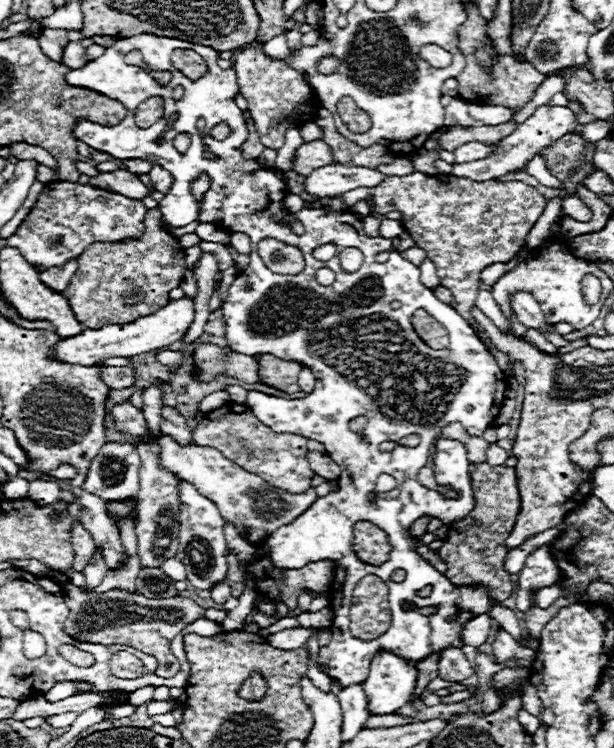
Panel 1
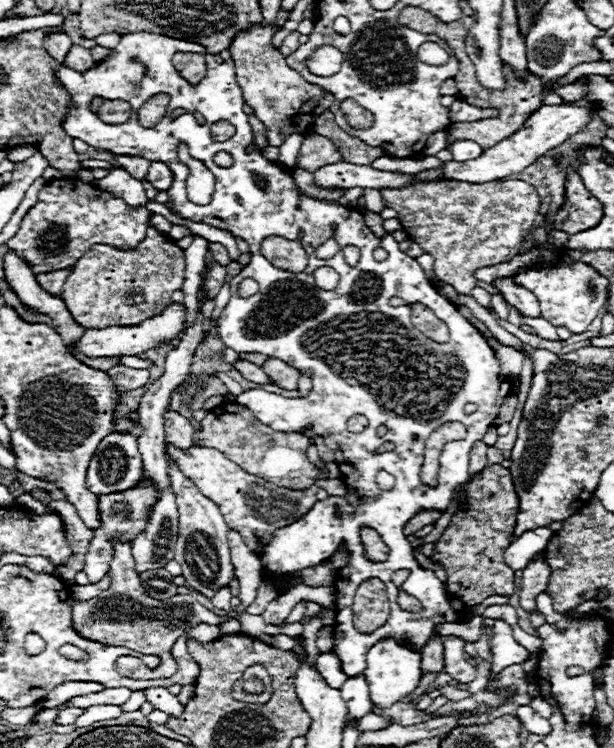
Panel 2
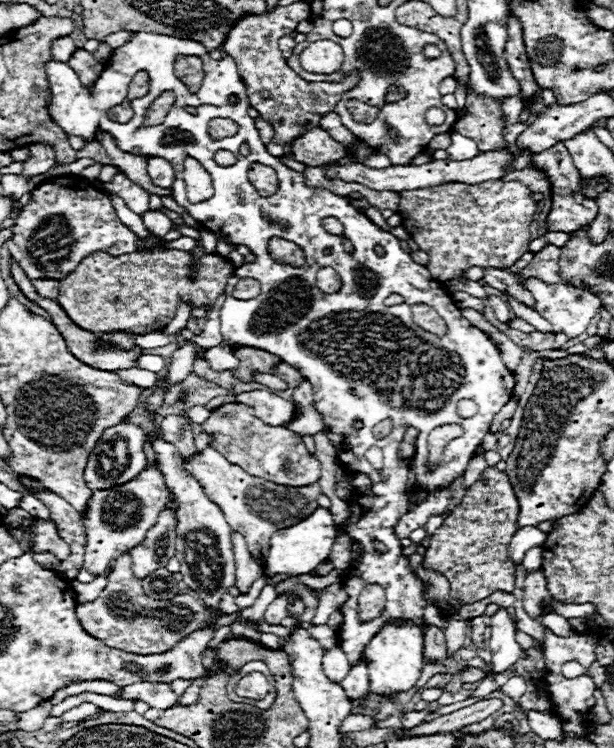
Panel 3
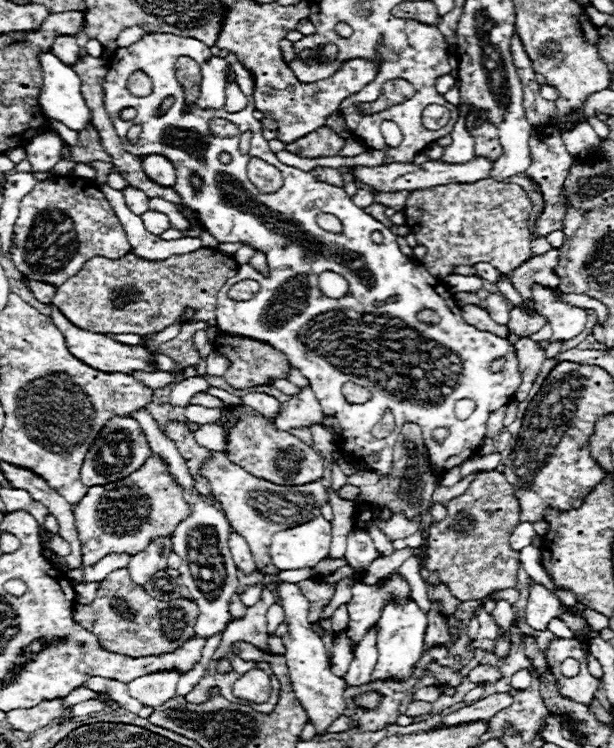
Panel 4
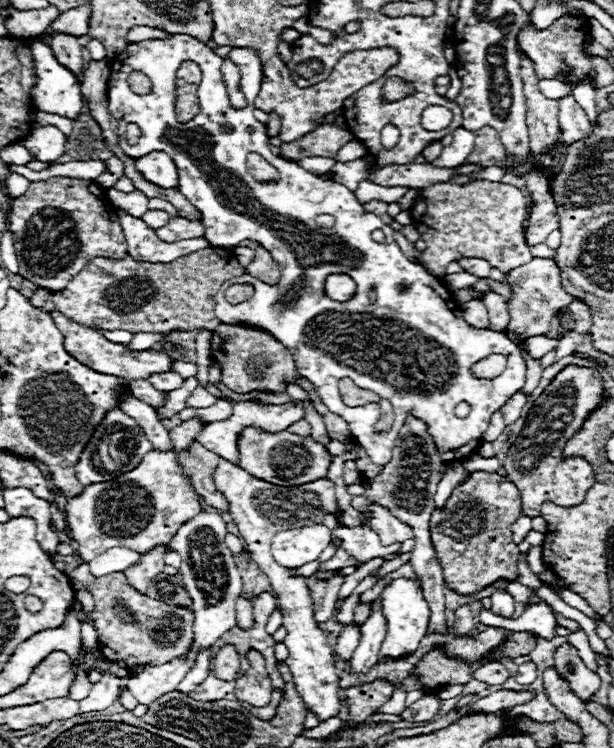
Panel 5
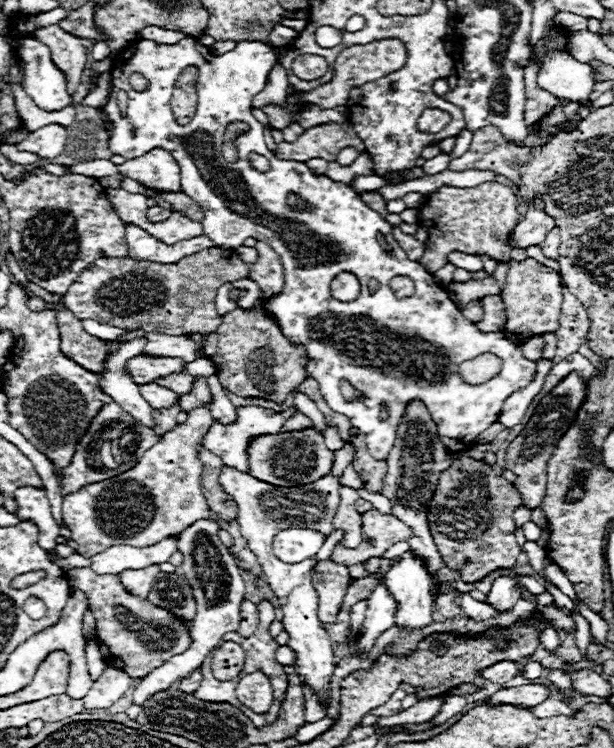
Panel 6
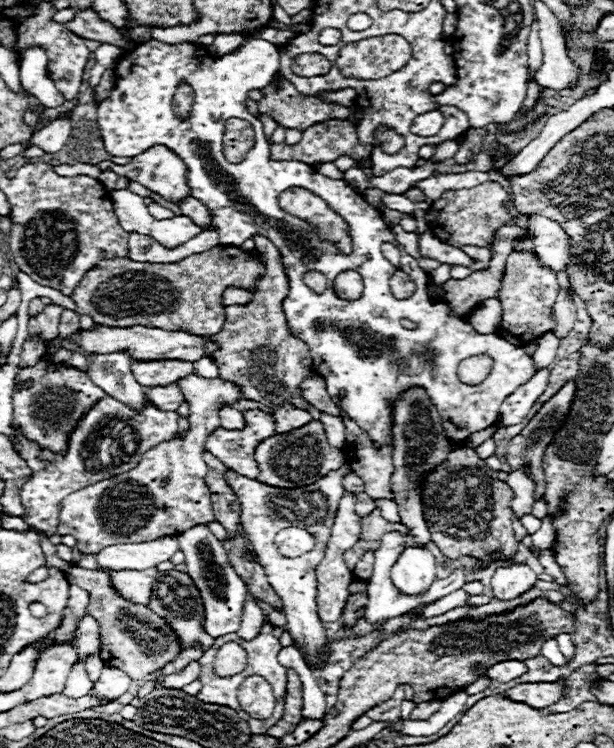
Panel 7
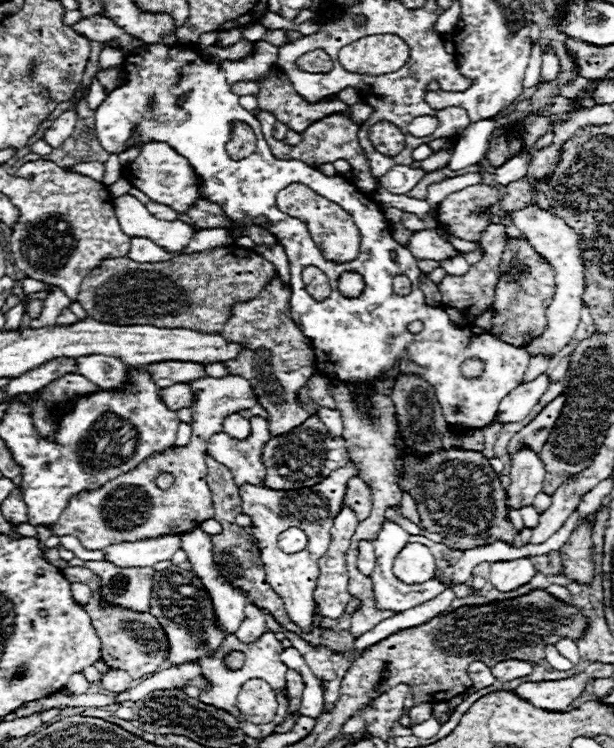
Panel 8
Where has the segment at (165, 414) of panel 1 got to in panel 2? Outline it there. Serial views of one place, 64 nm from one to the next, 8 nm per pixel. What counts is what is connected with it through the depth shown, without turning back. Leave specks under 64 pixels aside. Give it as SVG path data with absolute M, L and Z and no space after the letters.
M166 412L164 432L166 432L166 444L174 444L180 450L194 446L194 428L178 412Z

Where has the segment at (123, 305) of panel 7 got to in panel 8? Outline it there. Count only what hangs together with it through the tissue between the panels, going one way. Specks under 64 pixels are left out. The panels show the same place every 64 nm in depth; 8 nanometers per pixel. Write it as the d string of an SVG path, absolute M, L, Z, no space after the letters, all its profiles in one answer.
M224 246L204 252L180 254L164 262L134 262L130 258L108 258L96 270L92 270L82 282L78 304L94 318L110 324L158 324L160 328L194 328L196 332L214 332L220 334L230 310L236 302L254 300L262 288L274 278L276 268L272 262L262 258L250 248L242 246Z

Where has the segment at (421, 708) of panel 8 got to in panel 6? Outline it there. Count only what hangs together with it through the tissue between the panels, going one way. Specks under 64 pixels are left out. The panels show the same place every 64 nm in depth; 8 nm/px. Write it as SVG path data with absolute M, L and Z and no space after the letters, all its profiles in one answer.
M426 698L416 702L412 708L392 716L392 718L380 718L380 722L388 722L388 724L420 724L420 722L428 722L432 720L442 706L442 698Z

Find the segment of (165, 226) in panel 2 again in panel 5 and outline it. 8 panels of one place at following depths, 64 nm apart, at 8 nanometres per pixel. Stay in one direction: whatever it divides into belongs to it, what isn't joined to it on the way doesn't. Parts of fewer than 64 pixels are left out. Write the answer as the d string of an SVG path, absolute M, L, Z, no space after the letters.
M148 210L148 212L142 216L142 220L146 222L148 228L160 228L162 224L168 222L168 218L170 218L170 214L164 212L164 210Z

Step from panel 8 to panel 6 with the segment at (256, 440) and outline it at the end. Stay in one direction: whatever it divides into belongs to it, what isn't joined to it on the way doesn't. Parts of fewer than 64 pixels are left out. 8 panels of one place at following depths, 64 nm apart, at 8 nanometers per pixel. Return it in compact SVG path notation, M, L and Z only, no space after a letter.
M240 406L236 408L238 412L238 420L234 424L214 424L210 428L210 432L204 436L202 440L202 446L210 452L214 452L216 456L222 458L222 462L226 466L232 466L240 472L250 472L250 466L248 466L248 446L250 446L250 440L252 438L258 438L258 436L266 436L266 434L278 434L282 424L290 418L290 414L294 414L294 408L292 410L284 410L284 412L274 412L274 410L266 410L266 408L260 408L260 406Z

